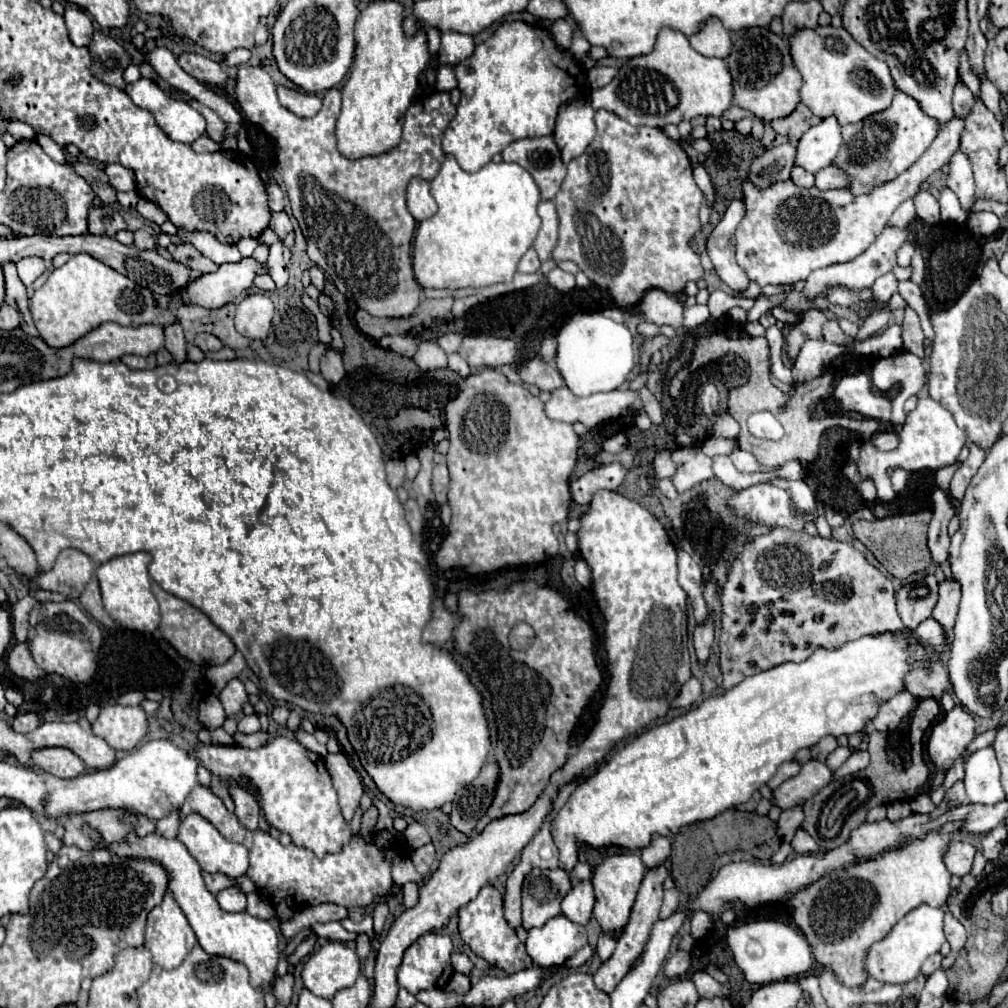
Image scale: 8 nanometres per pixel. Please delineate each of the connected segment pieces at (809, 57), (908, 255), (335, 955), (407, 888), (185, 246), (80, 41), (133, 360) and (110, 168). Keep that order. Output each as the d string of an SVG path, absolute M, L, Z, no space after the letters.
M844 27L800 29L800 33L796 33L796 37L790 41L790 49L796 69L804 79L800 99L814 115L822 119L836 117L840 125L848 125L890 107L896 85L888 65L870 55L858 41L850 37Z
M904 244L897 253L897 263L901 267L907 267L911 263L911 259L914 255L914 245Z
M328 941L318 953L310 955L304 965L302 981L308 991L318 997L332 999L336 991L356 983L362 971L356 949L346 943Z
M410 881L410 883L406 883L406 885L402 887L402 893L404 893L404 907L416 905L416 901L418 901L418 889L420 889L420 885L418 885L416 881Z
M178 243L178 245L174 247L172 257L174 257L178 263L186 265L188 269L192 269L196 275L198 275L198 273L212 273L212 271L218 269L218 265L216 265L214 261L210 261L208 257L204 257L192 243Z
M78 7L66 9L64 21L66 21L68 33L70 33L70 41L76 47L86 47L92 41L92 21L82 9L78 9Z
M124 355L120 359L124 365L128 365L134 371L144 371L144 369L154 369L156 367L156 357L140 357L140 355Z
M106 165L104 173L108 175L110 185L116 191L132 191L134 189L134 173L122 165Z

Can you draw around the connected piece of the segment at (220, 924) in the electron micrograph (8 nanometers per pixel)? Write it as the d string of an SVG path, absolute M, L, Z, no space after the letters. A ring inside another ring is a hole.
M130 833L126 837L126 841L110 845L108 849L112 853L120 853L126 857L146 857L146 859L162 863L170 873L168 891L172 893L172 897L178 901L180 909L184 911L190 927L194 929L194 933L198 937L200 947L208 955L228 957L228 959L234 959L234 961L246 965L246 969L250 971L252 987L260 989L262 993L272 991L272 987L276 983L274 981L276 979L276 965L280 959L278 931L266 919L258 919L258 917L252 917L248 913L224 913L218 907L216 897L204 887L198 861L186 851L186 847L180 843L180 839L164 839L156 833L150 833L148 837L136 837Z

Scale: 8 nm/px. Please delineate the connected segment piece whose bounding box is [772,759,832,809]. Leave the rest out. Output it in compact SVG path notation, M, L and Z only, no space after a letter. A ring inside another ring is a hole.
M810 759L810 763L806 761L802 765L802 771L796 777L784 781L780 787L772 791L774 805L780 809L802 805L806 799L810 799L814 793L826 787L830 783L830 777L832 777L832 771L824 763Z

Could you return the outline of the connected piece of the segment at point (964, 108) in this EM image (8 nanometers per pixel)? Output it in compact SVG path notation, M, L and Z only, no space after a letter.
M958 83L954 89L954 115L958 119L966 119L972 113L972 107L974 107L972 91Z

